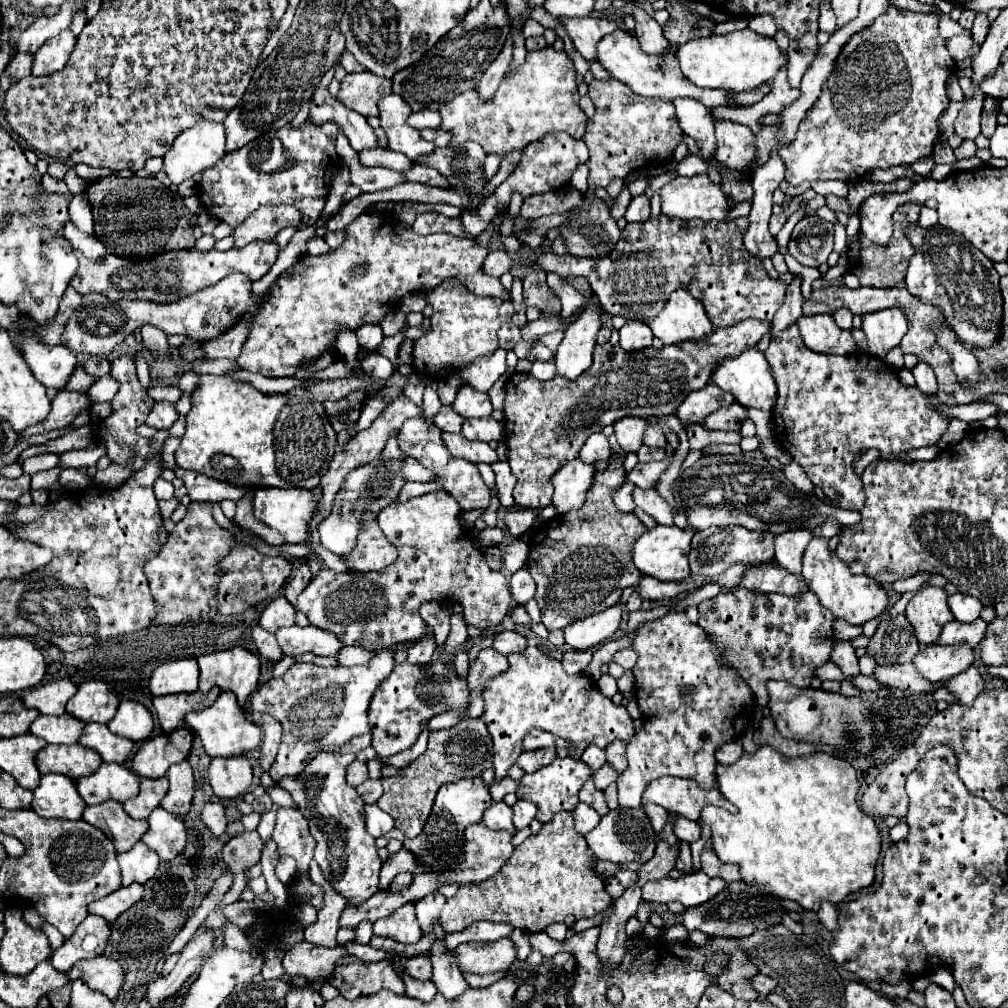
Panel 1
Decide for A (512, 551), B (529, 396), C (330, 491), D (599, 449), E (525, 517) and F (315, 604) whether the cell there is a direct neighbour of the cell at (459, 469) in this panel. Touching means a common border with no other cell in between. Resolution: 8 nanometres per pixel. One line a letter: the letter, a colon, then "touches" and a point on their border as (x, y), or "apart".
A: apart
B: apart
C: touches (406, 420)
D: apart
E: apart
F: touches (454, 498)

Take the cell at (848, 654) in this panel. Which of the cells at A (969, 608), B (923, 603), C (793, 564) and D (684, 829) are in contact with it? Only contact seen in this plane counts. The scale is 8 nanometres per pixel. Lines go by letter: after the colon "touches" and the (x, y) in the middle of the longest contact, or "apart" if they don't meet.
A: apart
B: apart
C: apart
D: apart

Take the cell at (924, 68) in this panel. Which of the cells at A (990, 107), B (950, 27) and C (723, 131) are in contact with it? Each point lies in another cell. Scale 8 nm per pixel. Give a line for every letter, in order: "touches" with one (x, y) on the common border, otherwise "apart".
A: apart
B: touches (938, 31)
C: touches (752, 151)

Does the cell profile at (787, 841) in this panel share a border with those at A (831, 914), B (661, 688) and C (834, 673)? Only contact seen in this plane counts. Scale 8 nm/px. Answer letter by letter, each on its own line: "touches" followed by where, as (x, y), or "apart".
A: touches (829, 901)
B: touches (715, 774)
C: apart

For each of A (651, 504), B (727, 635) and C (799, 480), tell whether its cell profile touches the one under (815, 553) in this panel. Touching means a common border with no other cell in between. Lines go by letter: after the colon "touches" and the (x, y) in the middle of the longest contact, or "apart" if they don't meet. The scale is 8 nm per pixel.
A: apart
B: touches (821, 602)
C: apart

